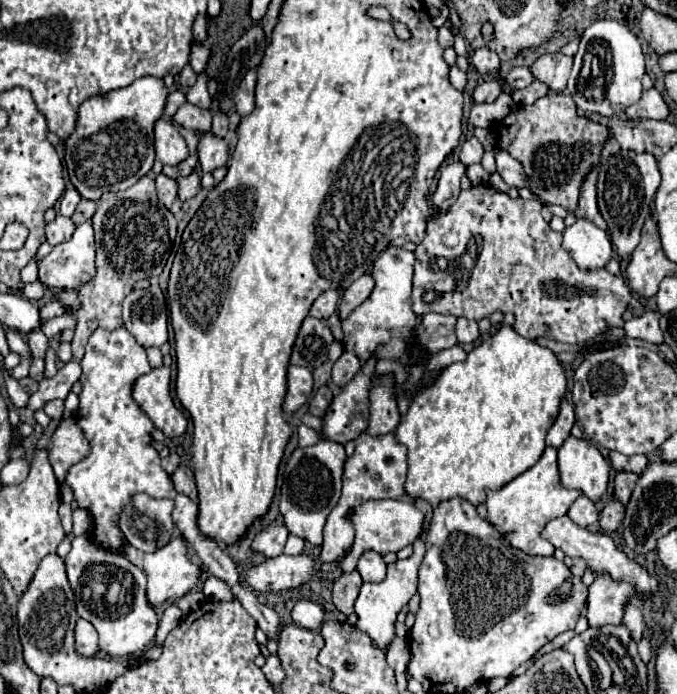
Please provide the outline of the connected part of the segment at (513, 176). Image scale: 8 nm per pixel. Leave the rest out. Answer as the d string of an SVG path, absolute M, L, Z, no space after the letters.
M501 151L495 153L495 159L497 159L497 173L509 187L525 187L525 177L521 177L521 163L513 161L513 157Z

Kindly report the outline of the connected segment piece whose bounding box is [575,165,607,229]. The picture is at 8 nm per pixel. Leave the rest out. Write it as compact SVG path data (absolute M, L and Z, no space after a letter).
M597 165L597 169L593 173L589 173L589 181L585 181L585 185L581 185L581 197L579 197L579 205L575 209L575 215L585 217L585 219L593 221L597 227L605 229L607 225L597 209L597 193L595 193L595 179L597 179L599 167L601 165Z

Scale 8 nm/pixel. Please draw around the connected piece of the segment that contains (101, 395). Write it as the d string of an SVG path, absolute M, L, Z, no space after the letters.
M97 329L85 349L81 361L81 405L77 411L77 425L91 443L91 453L85 461L73 465L67 473L67 485L73 489L79 507L85 507L93 517L91 539L107 551L121 551L125 537L117 529L117 515L129 503L133 493L145 491L155 499L175 499L175 489L169 475L161 469L159 453L149 445L153 423L131 399L131 385L137 377L151 371L145 349L137 345L135 337L125 329L113 331Z

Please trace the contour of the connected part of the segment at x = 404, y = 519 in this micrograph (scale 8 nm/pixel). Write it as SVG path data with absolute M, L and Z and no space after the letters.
M411 499L405 501L367 501L363 505L359 505L357 509L353 509L351 513L351 521L355 523L355 543L353 543L353 551L345 557L341 569L345 573L351 573L357 565L357 559L363 551L377 551L377 553L387 553L387 551L399 551L407 545L413 545L413 541L423 533L423 525L425 525L425 515L411 503Z

